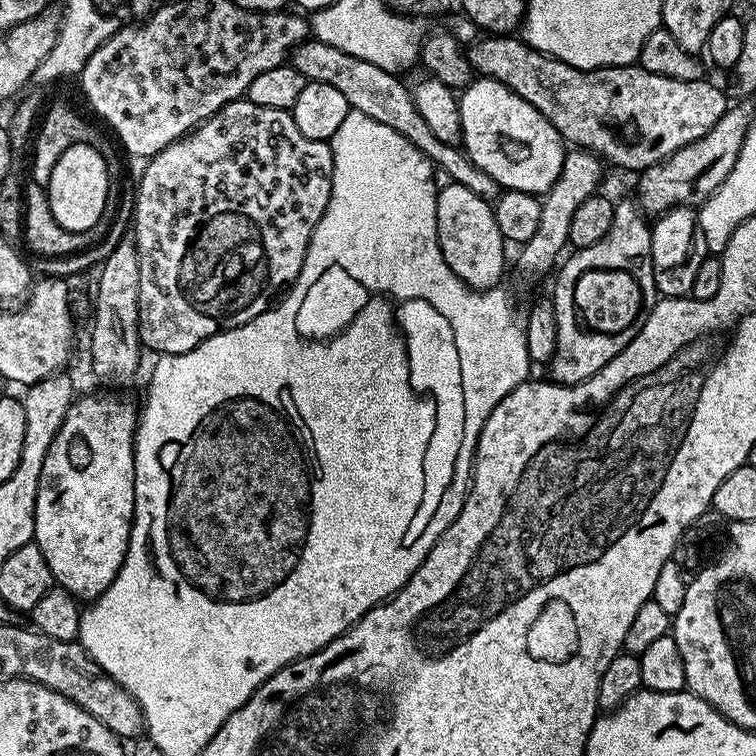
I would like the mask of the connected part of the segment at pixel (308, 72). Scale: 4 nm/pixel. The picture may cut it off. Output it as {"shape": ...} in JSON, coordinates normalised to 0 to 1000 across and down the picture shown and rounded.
{"shape":[[[410,50],[397,58],[384,75],[385,89],[393,90],[407,108],[431,108],[431,114],[442,114],[458,130],[462,144],[484,151],[484,156],[495,156],[495,161],[505,161],[505,167],[516,167],[516,172],[526,172],[558,204],[571,213],[583,229],[595,231],[601,243],[616,246],[616,251],[627,251],[632,262],[655,267],[664,253],[659,241],[643,230],[643,225],[632,225],[627,214],[619,208],[612,194],[602,190],[586,190],[574,183],[569,167],[563,167],[558,151],[553,151],[553,140],[548,140],[541,112],[534,112],[522,95],[512,95],[492,82],[480,81],[460,71],[456,66],[447,66],[434,57]]]}

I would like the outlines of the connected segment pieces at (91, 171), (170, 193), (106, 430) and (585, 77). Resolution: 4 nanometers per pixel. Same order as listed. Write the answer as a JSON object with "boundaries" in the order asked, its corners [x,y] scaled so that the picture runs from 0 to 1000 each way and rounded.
{"boundaries":[[[[95,190],[82,205],[74,208],[69,229],[61,245],[66,278],[71,278],[71,288],[77,299],[94,307],[122,307],[131,291],[136,292],[143,272],[143,216],[124,193],[118,190]]],[[[319,130],[291,144],[247,180],[216,196],[192,217],[196,218],[185,233],[185,250],[177,254],[177,280],[180,275],[177,311],[180,335],[185,343],[185,454],[192,462],[202,460],[206,468],[229,471],[257,463],[269,450],[275,450],[283,442],[313,434],[341,421],[341,415],[361,406],[366,393],[390,373],[399,357],[410,315],[426,283],[431,283],[431,272],[437,267],[442,209],[438,189],[433,185],[405,183],[405,177],[394,172],[385,147],[341,140],[327,130]]],[[[111,524],[102,528],[93,537],[71,585],[66,585],[66,595],[61,601],[61,611],[56,611],[56,632],[48,660],[48,679],[45,680],[46,720],[61,737],[61,749],[66,749],[69,766],[78,776],[94,783],[106,796],[120,796],[139,783],[151,770],[156,754],[164,747],[164,734],[169,726],[169,713],[175,705],[175,684],[180,681],[180,655],[177,653],[177,601],[180,599],[180,562],[183,560],[181,541],[152,529],[148,524]]],[[[648,45],[618,60],[619,81],[626,97],[664,108],[664,114],[680,119],[685,130],[696,130],[696,135],[701,135],[706,146],[721,153],[753,192],[776,197],[806,218],[820,224],[851,225],[882,212],[897,197],[929,183],[966,142],[966,134],[958,128],[956,119],[946,116],[937,103],[881,103],[876,98],[860,98],[860,93],[845,87],[761,90],[702,63],[692,52],[683,50],[677,45]]]]}

